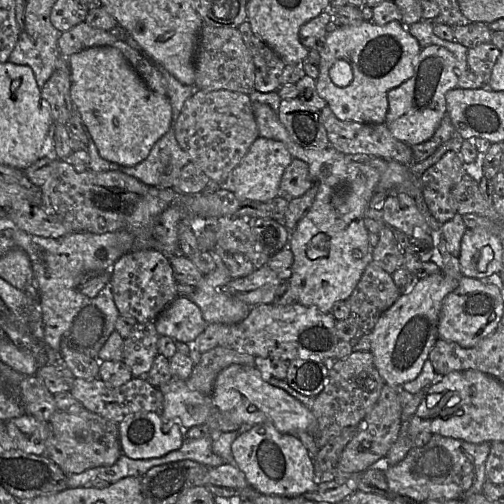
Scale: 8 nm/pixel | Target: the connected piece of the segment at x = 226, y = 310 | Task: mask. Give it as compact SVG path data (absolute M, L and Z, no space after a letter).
M218 261L216 269L203 275L193 293L187 296L200 308L207 324L233 325L249 315L251 306L225 291L231 279L228 268Z

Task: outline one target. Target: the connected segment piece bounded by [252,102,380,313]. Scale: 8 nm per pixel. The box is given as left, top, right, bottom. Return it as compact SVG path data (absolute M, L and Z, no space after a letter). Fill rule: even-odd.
M252 103L259 136L280 141L285 144L291 156L308 164L310 176L317 184L315 199L291 232L288 247L293 253L293 272L288 280L295 302L316 307L323 313L331 313L333 305L347 300L358 284L366 266L371 260L372 248L369 243L369 231L364 225L364 214L376 192L380 180L380 171L365 162L365 158L379 158L370 155L347 155L332 146L322 150L305 149L296 144L280 122L278 114L267 104Z

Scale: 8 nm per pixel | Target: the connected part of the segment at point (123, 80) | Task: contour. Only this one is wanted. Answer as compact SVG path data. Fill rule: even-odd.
M111 46L92 47L70 56L70 94L99 155L123 166L145 160L151 149L170 129L172 107L167 96L151 91L122 52Z

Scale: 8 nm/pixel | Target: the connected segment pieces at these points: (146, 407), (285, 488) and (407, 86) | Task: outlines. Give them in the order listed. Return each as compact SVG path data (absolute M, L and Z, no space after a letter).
M133 377L120 387L109 387L101 379L85 380L75 378L70 390L71 395L88 411L98 414L116 424L127 415L139 411L161 413L164 397L161 389L154 387L145 377Z
M271 423L256 424L232 443L233 463L258 493L280 497L301 497L317 488L314 460L297 436L279 432Z
M438 45L422 48L415 60L411 78L388 92L389 108L384 124L397 140L409 146L429 140L446 115L446 93L455 87L454 55Z

